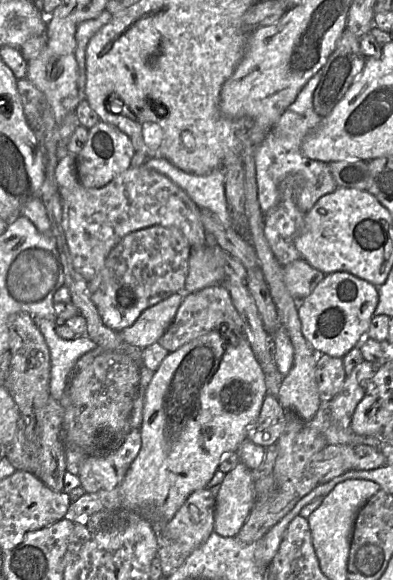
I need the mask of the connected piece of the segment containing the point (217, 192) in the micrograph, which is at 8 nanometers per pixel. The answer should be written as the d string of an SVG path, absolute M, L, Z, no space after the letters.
M148 158L141 164L170 178L181 187L200 207L213 212L227 227L233 227L228 210L223 169L215 169L205 175L185 172L164 158Z

